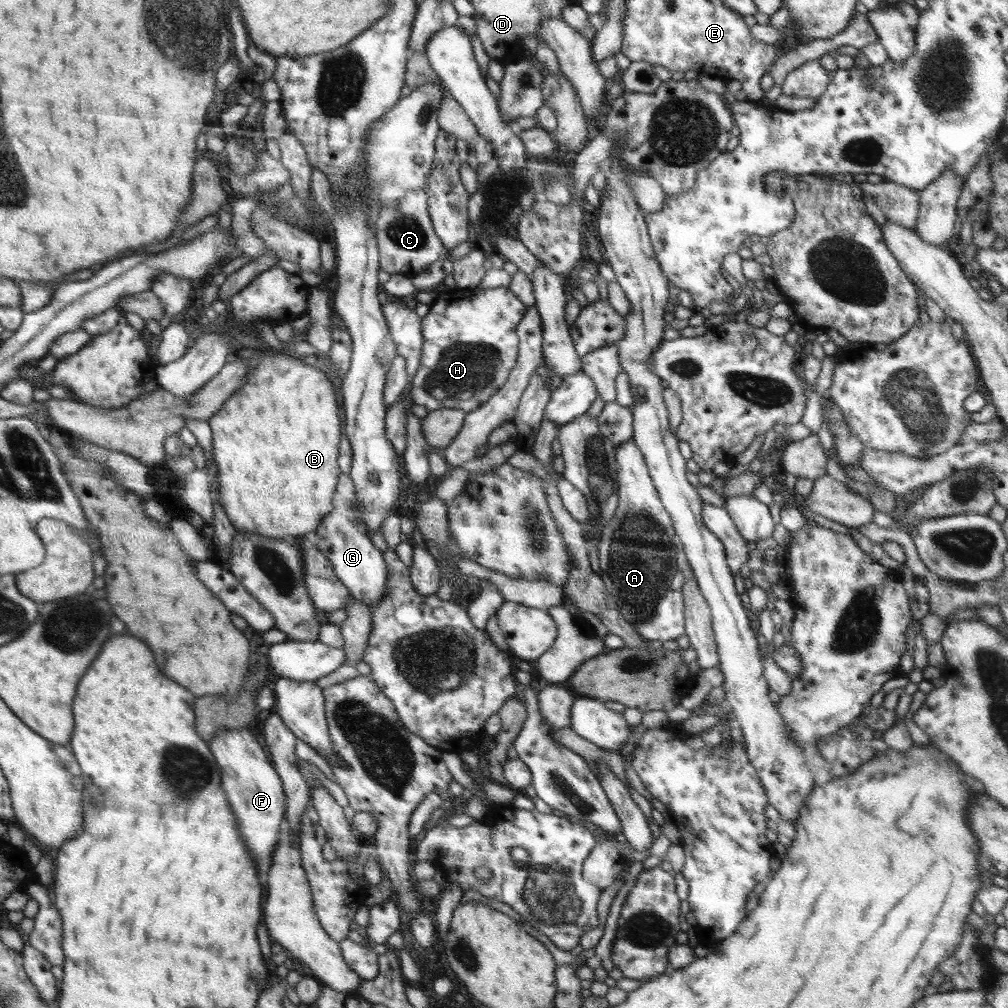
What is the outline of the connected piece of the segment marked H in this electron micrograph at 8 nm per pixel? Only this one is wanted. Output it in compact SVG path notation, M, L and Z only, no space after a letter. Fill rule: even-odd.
M468 287L466 289L442 292L430 306L426 316L421 318L424 339L420 355L420 369L410 379L411 398L414 404L432 410L458 408L466 413L482 407L492 396L504 387L519 353L519 338L516 325L527 311L526 305L509 288Z

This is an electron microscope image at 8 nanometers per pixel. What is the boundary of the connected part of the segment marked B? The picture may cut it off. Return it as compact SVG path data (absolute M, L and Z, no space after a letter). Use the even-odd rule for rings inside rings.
M282 350L280 354L257 356L253 358L253 366L247 374L246 383L238 390L234 390L234 394L228 398L222 408L208 419L207 424L213 434L213 450L214 463L217 468L217 495L219 496L219 504L222 505L226 517L230 519L232 527L238 533L262 534L274 539L289 539L296 536L309 535L319 528L322 521L330 514L332 510L332 498L334 490L337 490L339 484L338 474L341 474L340 468L336 466L336 456L338 456L338 442L342 440L342 426L340 426L340 410L338 410L338 402L336 402L336 388L334 384L326 378L324 370L319 365L312 366L304 363L299 356L291 351Z

